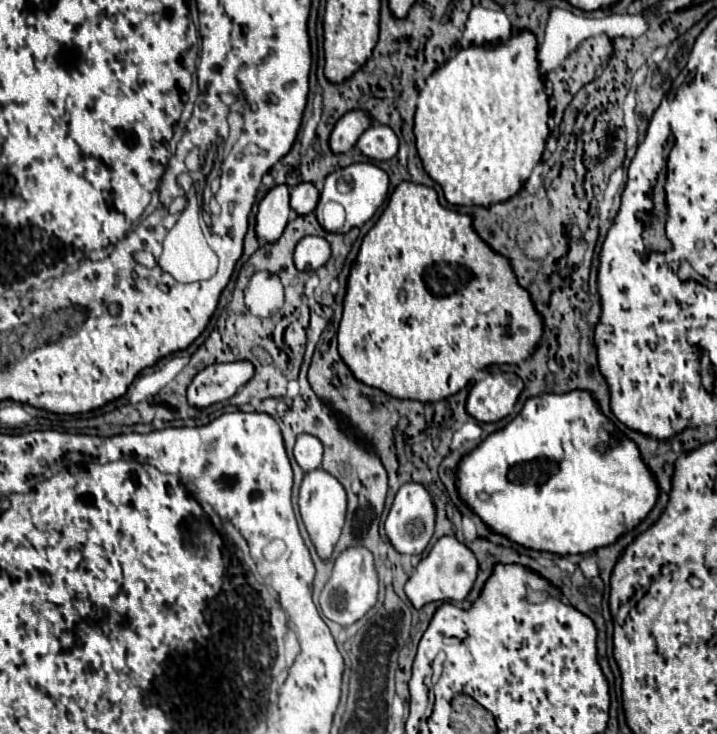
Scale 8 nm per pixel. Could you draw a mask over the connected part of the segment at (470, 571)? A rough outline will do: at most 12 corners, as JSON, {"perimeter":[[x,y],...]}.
{"perimeter":[[442,536],[404,590],[416,608],[458,602],[478,562],[456,536]]}

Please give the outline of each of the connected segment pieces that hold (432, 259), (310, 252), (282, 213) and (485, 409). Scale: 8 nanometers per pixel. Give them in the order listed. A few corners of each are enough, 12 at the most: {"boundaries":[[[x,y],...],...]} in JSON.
{"boundaries":[[[398,184],[338,328],[360,382],[436,402],[534,354],[510,258]],[[304,236],[296,244],[298,270],[316,270],[330,258],[330,242]],[[278,184],[258,206],[260,242],[276,242],[290,216],[290,188]],[[488,374],[472,386],[468,414],[498,422],[514,410],[522,378]]]}

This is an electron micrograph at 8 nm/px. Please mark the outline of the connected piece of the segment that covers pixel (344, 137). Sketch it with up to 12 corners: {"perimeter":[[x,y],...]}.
{"perimeter":[[346,112],[330,134],[334,154],[348,152],[374,118]]}

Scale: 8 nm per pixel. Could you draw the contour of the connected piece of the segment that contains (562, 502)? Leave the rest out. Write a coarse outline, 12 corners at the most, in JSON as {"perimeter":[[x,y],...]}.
{"perimeter":[[588,390],[530,398],[462,500],[532,550],[634,530],[658,482]]}

